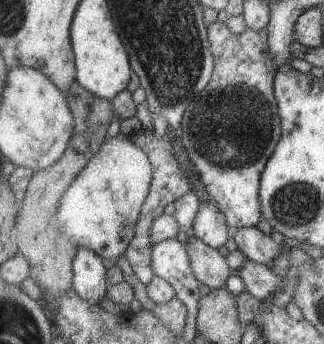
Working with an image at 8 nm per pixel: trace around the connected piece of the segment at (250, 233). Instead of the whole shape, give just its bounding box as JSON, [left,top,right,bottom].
[233,226,280,265]

